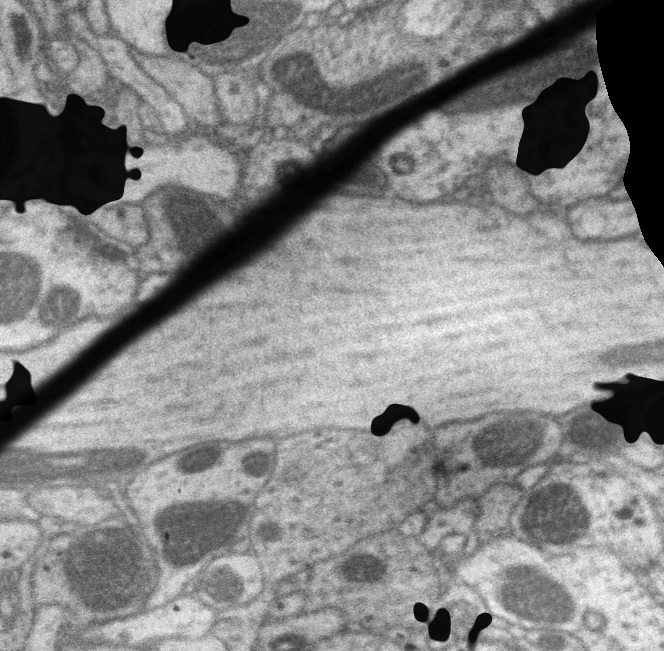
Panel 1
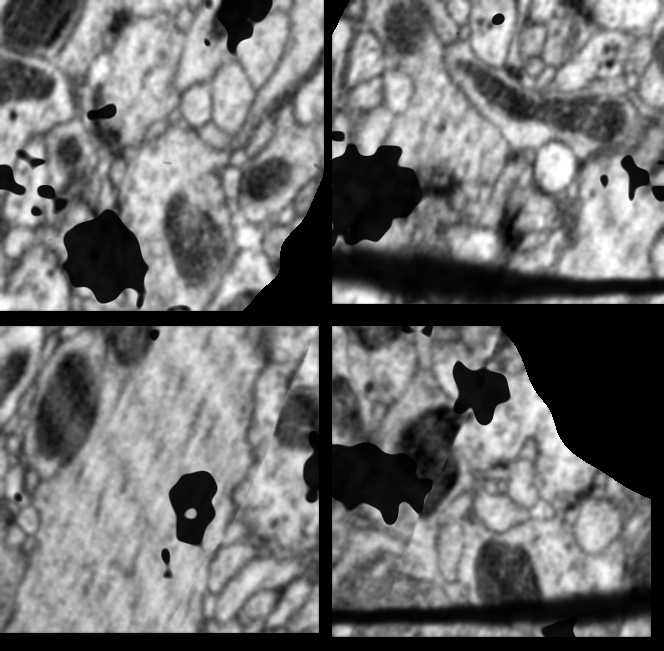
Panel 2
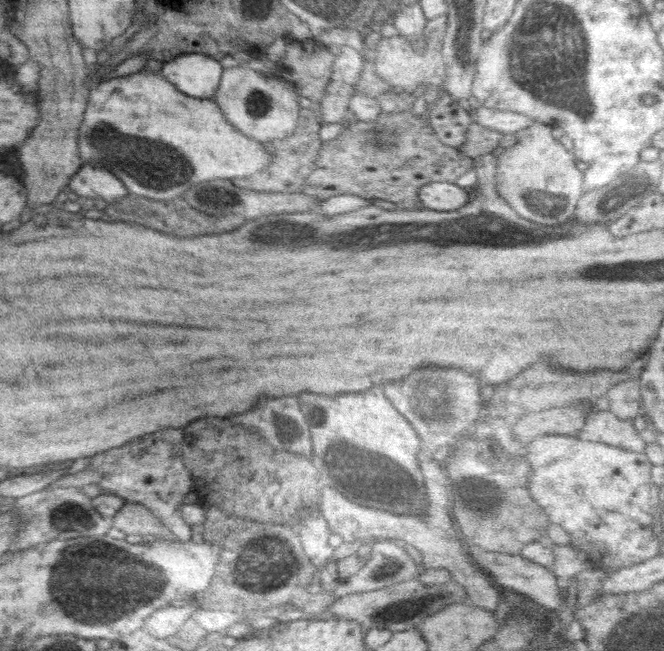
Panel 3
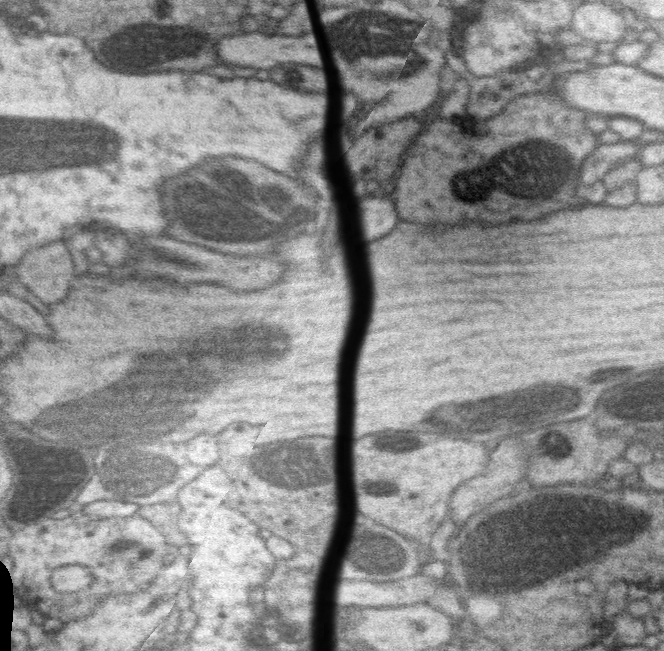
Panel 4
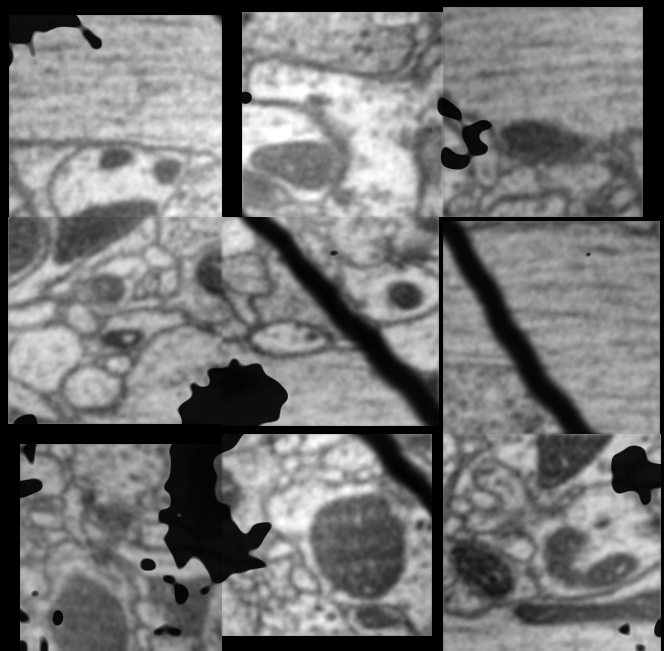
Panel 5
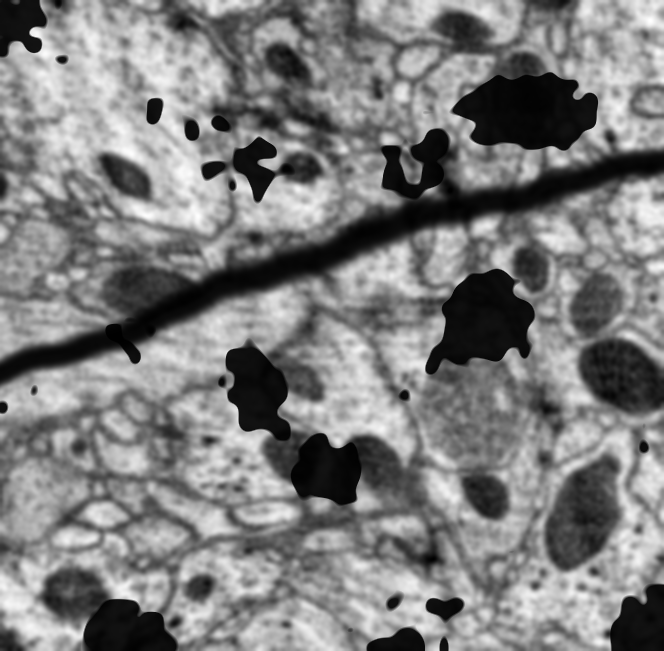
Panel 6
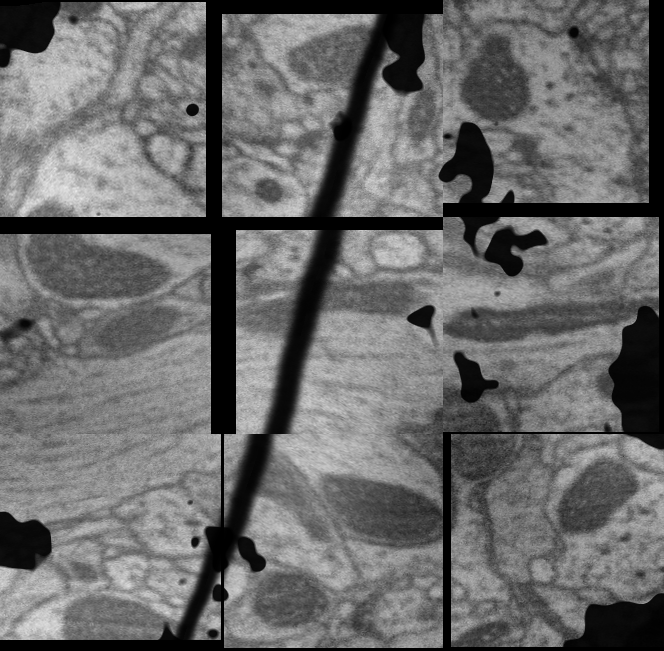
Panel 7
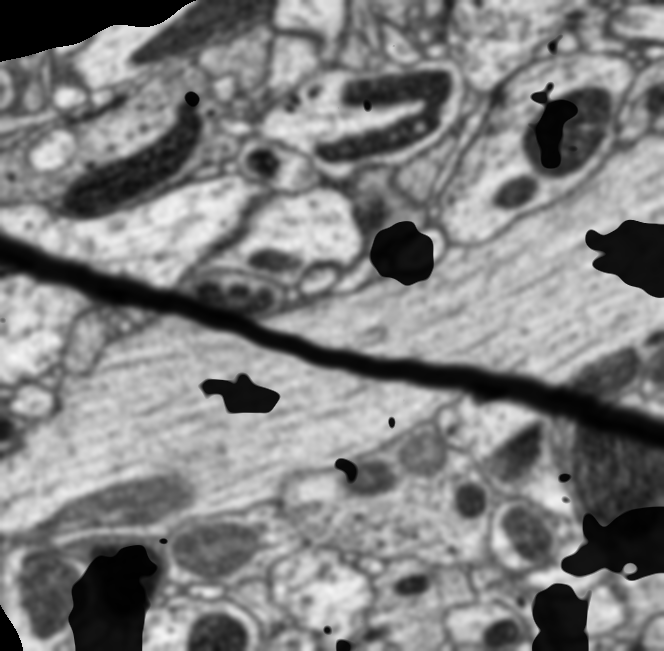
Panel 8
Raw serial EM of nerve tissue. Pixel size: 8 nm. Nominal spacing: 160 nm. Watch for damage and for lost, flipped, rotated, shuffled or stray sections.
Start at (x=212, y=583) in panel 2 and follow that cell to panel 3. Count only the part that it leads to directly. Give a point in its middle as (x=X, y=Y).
(x=144, y=470)

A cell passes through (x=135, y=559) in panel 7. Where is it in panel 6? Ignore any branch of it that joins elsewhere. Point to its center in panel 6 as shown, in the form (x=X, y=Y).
(x=74, y=537)

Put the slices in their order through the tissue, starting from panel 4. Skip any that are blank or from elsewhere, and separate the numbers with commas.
4, 8, 1, 5, 3, 7, 2, 6

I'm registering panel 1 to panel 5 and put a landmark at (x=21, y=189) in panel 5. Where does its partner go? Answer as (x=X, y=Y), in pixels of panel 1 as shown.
(x=109, y=488)

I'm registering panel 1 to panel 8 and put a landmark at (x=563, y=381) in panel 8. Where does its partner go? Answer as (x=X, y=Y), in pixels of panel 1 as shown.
(x=55, y=450)

